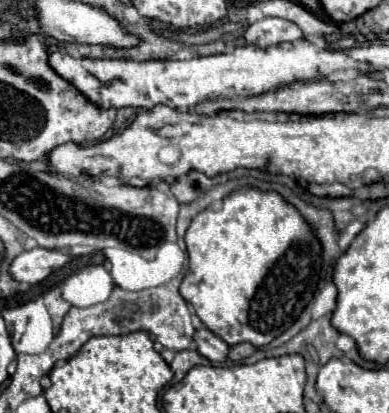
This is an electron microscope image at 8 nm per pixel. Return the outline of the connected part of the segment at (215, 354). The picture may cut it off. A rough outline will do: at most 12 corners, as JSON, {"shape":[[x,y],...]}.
{"shape":[[208,328],[196,330],[198,354],[224,362],[230,346]]}

